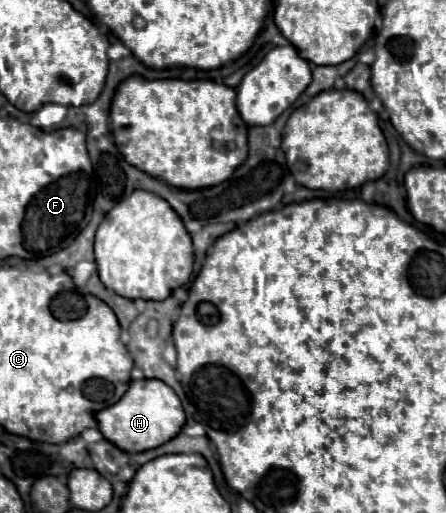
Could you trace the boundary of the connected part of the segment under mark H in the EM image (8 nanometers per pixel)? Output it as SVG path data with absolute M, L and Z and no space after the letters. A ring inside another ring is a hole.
M159 379L131 381L127 393L115 405L99 411L95 419L103 437L127 453L139 453L159 447L173 439L185 425L185 413L179 397L169 385Z

